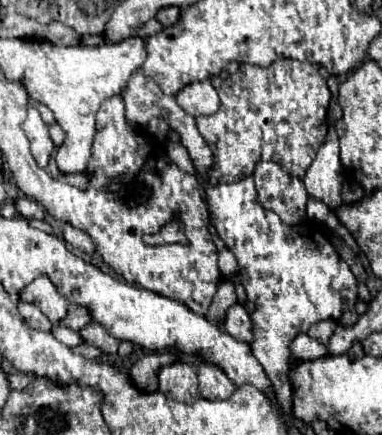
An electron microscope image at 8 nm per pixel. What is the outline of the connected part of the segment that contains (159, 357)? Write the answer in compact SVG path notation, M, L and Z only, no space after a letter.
M152 352L142 356L130 370L130 380L140 388L154 392L158 388L158 372L162 366L174 362L172 352Z

